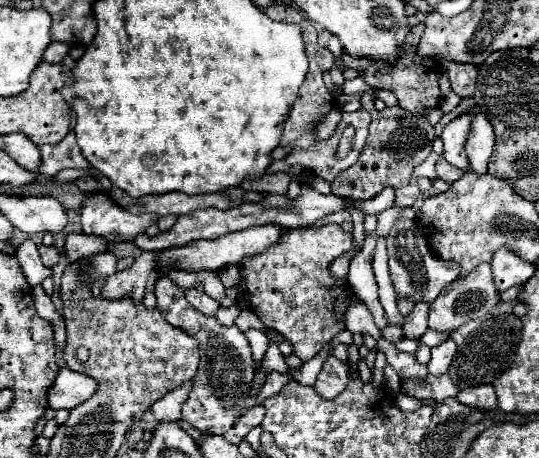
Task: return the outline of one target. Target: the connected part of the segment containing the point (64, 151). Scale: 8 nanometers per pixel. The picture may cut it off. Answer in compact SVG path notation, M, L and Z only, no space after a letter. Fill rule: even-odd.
M68 132L58 144L40 146L40 152L42 152L42 170L40 170L40 174L56 176L64 168L94 170L94 168L90 168L90 164L82 156L80 146L76 144L74 132Z

